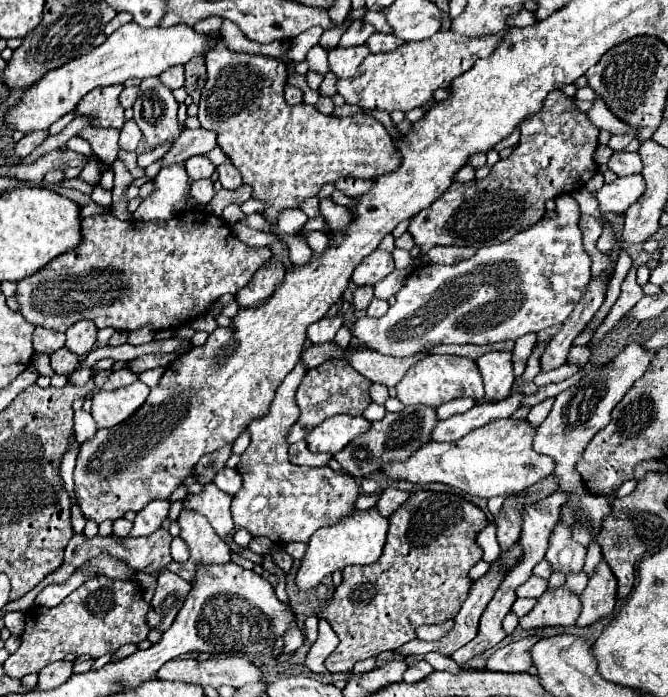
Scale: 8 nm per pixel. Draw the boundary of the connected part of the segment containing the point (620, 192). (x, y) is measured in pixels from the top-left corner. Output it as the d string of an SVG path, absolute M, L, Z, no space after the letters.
M638 173L632 177L618 177L614 183L604 185L594 195L604 213L608 213L608 211L624 213L630 205L634 205L640 199L640 195L644 193L644 185L646 185L646 181Z

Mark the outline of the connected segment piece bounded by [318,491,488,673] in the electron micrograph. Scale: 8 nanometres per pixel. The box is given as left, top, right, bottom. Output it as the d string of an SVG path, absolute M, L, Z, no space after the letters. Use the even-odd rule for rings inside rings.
M416 491L416 493L410 493L408 501L406 501L400 509L396 509L396 511L388 517L388 521L390 521L390 523L388 523L388 541L386 541L386 545L384 545L384 553L380 555L380 559L378 559L376 563L372 563L372 565L362 565L362 567L360 567L360 565L348 565L348 567L344 567L344 571L342 571L342 575L344 575L342 585L334 591L330 603L328 603L326 607L318 609L318 617L326 619L326 621L332 625L334 633L338 635L338 639L340 639L338 647L336 647L336 649L330 653L330 657L324 661L324 667L326 667L330 673L336 673L336 671L352 671L352 667L354 667L358 661L362 661L362 659L378 657L380 653L384 653L384 651L388 651L388 649L398 649L398 647L402 647L404 643L408 643L408 641L412 641L412 639L416 637L416 627L420 627L420 625L444 623L446 619L454 619L456 613L460 611L460 605L462 605L464 597L466 597L468 591L470 591L472 579L468 577L468 571L482 559L482 549L480 549L478 543L476 543L476 535L478 535L480 529L484 529L484 527L488 525L488 519L486 519L486 515L484 515L484 511L482 511L480 507L476 507L474 503L470 503L470 501L466 501L464 497L454 495L454 493Z

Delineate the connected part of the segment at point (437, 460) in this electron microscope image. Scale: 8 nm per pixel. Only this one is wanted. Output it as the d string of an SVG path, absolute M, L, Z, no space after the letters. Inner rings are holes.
M500 419L490 425L484 425L460 441L454 443L438 443L430 441L422 449L418 449L404 463L388 463L382 471L394 479L406 479L412 483L446 483L450 487L462 489L476 497L508 497L512 493L520 493L534 485L536 481L548 477L555 468L555 461L546 455L536 453L532 448L536 427L528 425L526 419Z

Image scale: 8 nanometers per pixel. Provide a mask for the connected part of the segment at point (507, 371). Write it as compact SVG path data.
M492 351L476 359L480 373L484 377L484 401L498 403L504 401L512 389L514 373L512 373L512 355L504 351Z

